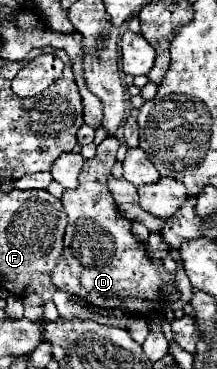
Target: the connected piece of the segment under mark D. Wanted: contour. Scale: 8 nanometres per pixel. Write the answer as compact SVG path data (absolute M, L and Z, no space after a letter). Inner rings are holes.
M106 137L98 145L96 155L84 163L84 169L80 173L80 187L78 187L80 191L64 191L62 195L62 205L68 215L68 227L64 237L64 255L60 255L60 263L56 263L56 271L52 271L52 283L56 283L58 289L74 293L96 307L122 309L128 313L144 313L150 317L158 317L160 313L164 315L166 311L166 305L160 297L162 287L164 285L176 287L176 283L174 283L174 275L168 273L162 263L152 263L146 257L144 243L140 243L132 235L130 221L118 213L112 193L108 191L108 177L110 177L112 165L116 163L118 147L120 147L120 141L116 137Z

